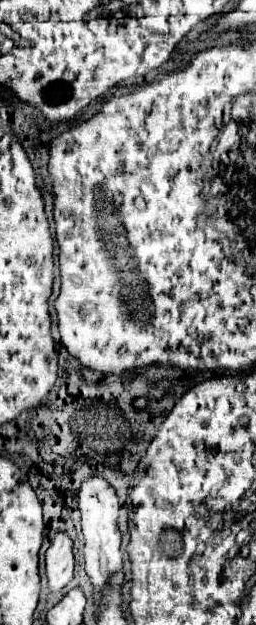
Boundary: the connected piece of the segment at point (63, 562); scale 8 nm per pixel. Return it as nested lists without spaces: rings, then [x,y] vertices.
[[[59,532],[59,534],[55,534],[55,538],[47,550],[47,568],[45,570],[47,570],[47,582],[49,582],[51,592],[57,592],[71,582],[73,566],[75,566],[73,540],[65,532]]]

